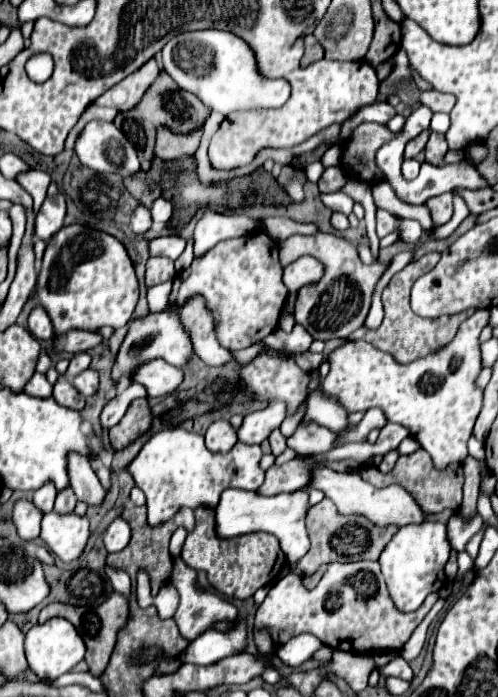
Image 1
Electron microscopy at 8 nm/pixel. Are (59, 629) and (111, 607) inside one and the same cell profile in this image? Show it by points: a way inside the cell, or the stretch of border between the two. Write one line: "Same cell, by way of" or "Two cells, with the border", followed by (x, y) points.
Two cells, with the border (39, 623), (46, 623), (49, 619), (55, 617), (62, 617), (71, 622), (84, 641), (84, 661)

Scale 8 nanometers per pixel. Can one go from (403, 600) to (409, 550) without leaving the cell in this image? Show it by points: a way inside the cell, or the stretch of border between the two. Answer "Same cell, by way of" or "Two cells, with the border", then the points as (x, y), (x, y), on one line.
Same cell, by way of (410, 576)

